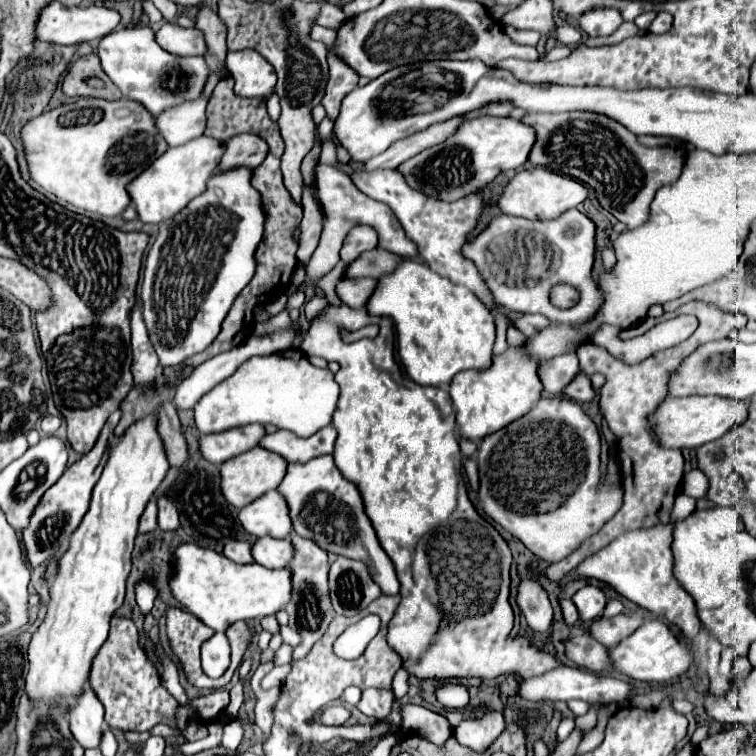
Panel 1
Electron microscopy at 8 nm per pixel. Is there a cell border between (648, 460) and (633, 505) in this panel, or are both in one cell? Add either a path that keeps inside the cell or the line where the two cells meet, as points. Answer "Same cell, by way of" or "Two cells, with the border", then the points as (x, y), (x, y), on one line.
Same cell, by way of (639, 483)

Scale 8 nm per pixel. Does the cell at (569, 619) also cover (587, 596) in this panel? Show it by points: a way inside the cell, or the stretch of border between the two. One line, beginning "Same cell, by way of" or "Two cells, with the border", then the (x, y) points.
Two cells, with the border (571, 599), (574, 602), (576, 609), (578, 610), (580, 622)

